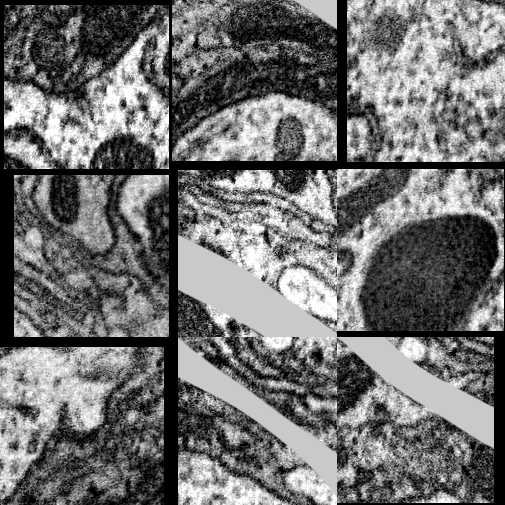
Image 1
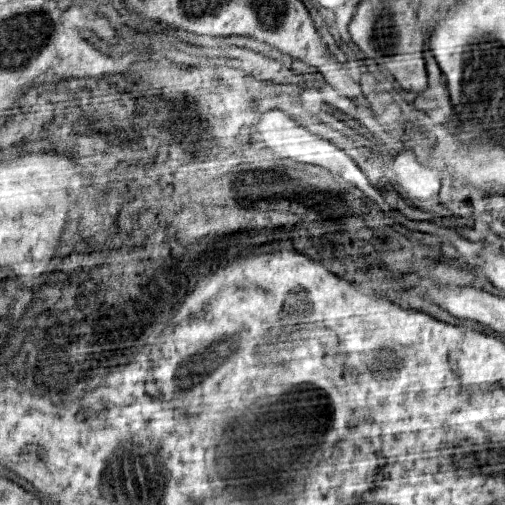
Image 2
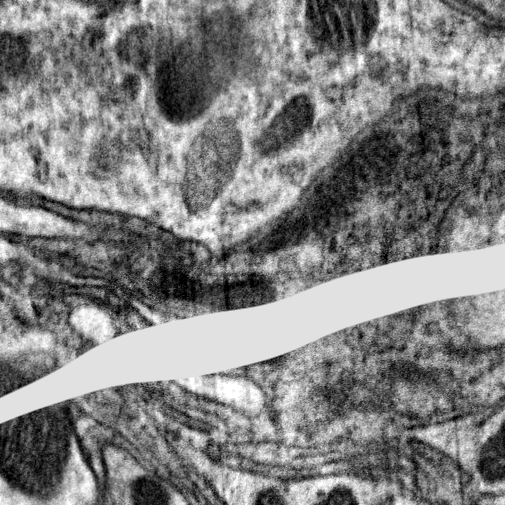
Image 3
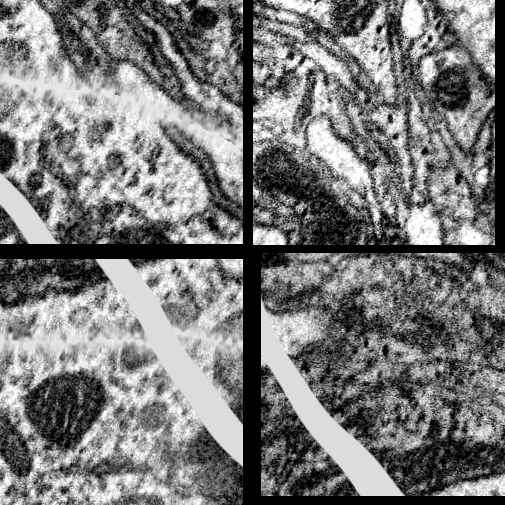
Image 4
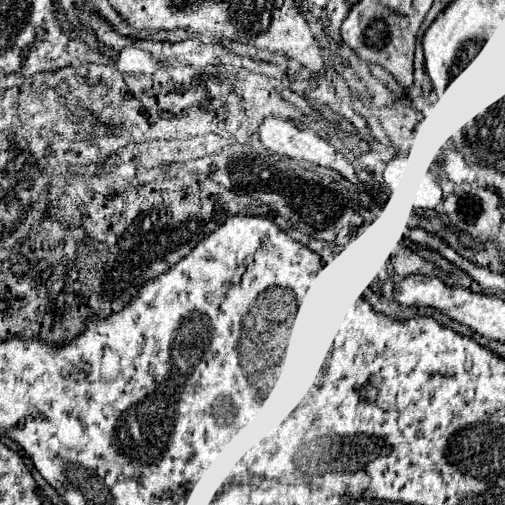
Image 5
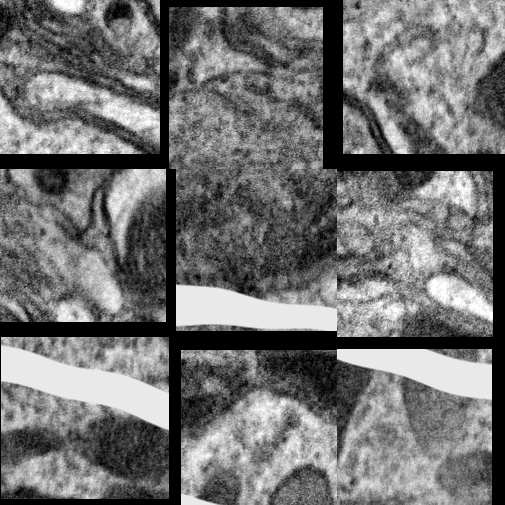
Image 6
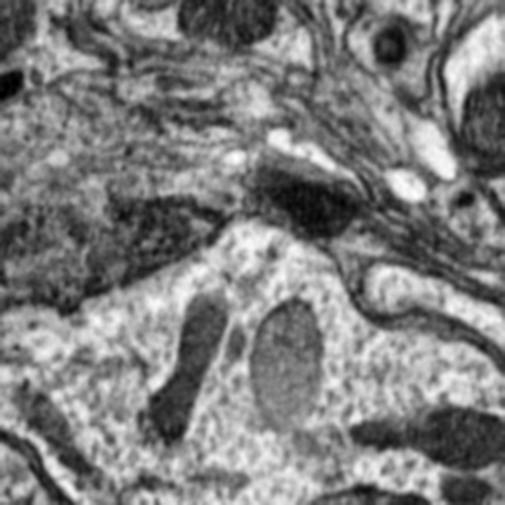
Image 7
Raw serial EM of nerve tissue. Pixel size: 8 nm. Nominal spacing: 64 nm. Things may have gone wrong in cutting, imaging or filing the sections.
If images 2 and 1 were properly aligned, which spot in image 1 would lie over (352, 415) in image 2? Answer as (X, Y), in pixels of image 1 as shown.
(355, 81)

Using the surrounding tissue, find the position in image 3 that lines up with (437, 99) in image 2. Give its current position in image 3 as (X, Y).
(90, 437)

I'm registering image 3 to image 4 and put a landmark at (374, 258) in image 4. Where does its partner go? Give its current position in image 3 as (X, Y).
(492, 399)

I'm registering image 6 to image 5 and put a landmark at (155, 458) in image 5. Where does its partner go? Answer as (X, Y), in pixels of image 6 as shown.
(501, 136)

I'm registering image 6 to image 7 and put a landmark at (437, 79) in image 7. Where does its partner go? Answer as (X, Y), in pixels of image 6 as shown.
(101, 211)

